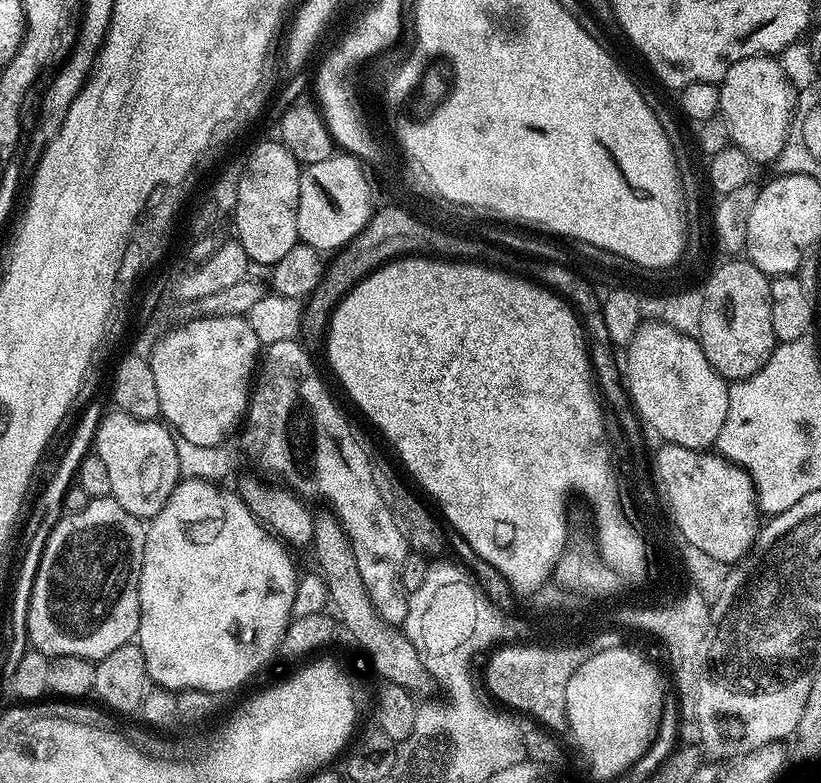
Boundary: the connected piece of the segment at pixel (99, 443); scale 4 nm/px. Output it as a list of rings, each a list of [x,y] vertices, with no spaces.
[[[119,410],[109,411],[97,426],[94,455],[106,465],[112,499],[141,518],[156,516],[182,479],[175,435],[159,419],[139,420]]]

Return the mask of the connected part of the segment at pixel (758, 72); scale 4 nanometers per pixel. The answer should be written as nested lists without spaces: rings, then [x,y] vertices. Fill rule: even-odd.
[[[768,54],[747,56],[745,60],[734,62],[730,70],[726,70],[720,89],[719,115],[728,124],[728,135],[735,147],[742,149],[757,165],[771,165],[780,157],[782,146],[788,137],[788,127],[792,121],[792,109],[796,106],[796,92],[784,73],[784,68],[779,64],[779,59]]]

